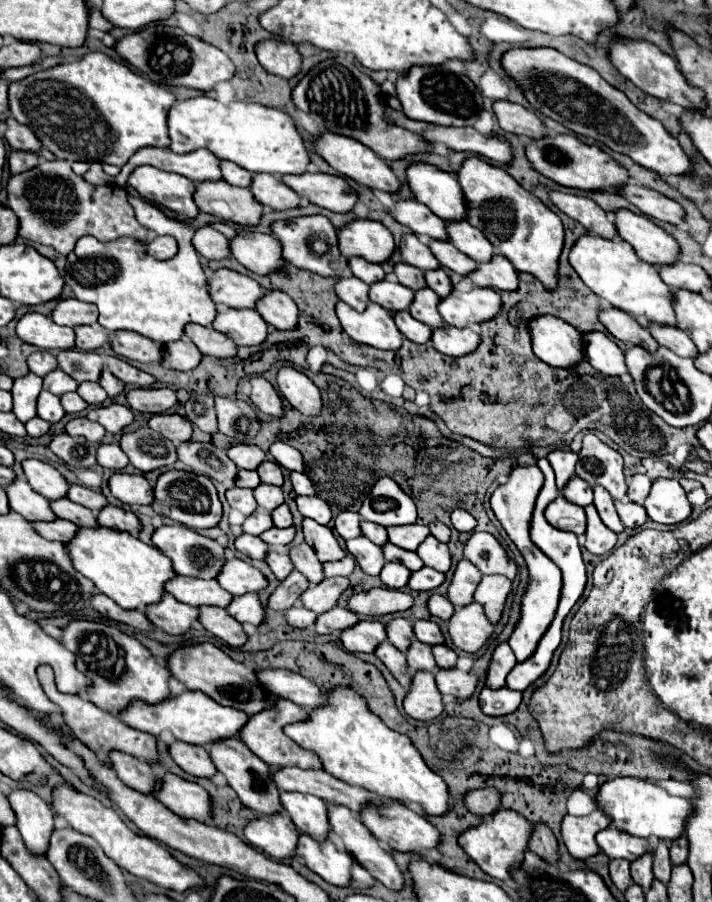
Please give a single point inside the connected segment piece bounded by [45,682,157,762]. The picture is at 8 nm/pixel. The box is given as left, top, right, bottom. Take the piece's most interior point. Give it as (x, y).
(102, 732)

